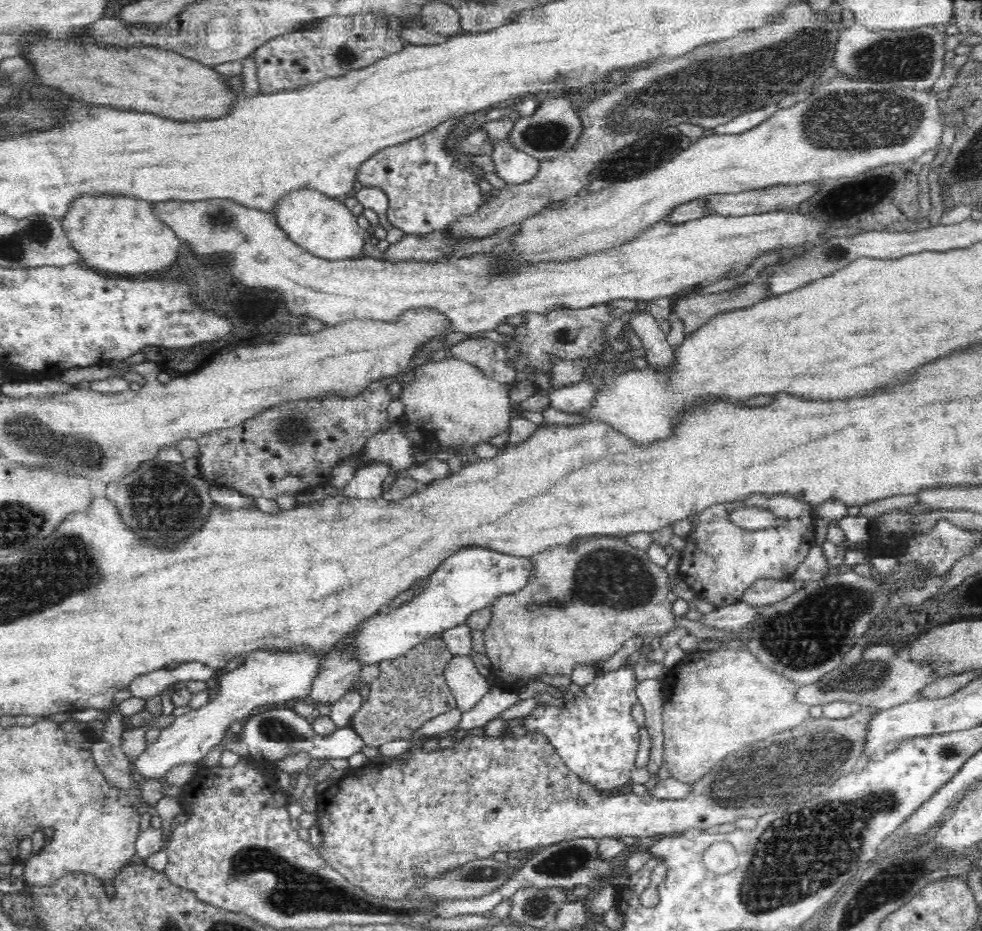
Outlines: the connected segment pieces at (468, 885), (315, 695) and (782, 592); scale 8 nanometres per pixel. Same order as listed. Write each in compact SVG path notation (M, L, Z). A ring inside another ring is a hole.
M494 857L486 860L476 859L474 864L466 864L466 868L458 868L458 872L450 872L446 880L438 880L438 884L430 884L430 892L418 893L421 897L442 897L446 901L454 899L478 899L496 890L518 874L521 861L496 861Z
M343 650L330 652L317 678L311 683L310 702L331 705L348 692L348 688L358 680L361 664L349 660L349 654Z
M760 578L746 590L741 600L752 606L763 606L775 603L796 590L792 578L766 580Z

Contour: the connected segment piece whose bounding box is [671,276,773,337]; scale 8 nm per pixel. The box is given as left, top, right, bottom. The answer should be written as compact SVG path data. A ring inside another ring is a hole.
M764 276L752 280L750 286L740 292L720 292L681 297L671 309L673 318L678 318L685 326L685 337L704 326L717 314L752 306L765 298L773 296L766 286Z

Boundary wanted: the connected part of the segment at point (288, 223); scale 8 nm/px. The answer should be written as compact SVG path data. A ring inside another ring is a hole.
M313 188L286 192L271 214L274 215L279 230L292 243L298 244L315 257L332 261L352 259L364 248L366 230L356 223L357 216L339 198L329 197Z

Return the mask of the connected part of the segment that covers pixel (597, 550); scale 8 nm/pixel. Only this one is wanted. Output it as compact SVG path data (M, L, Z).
M594 535L592 537L583 538L580 547L570 549L570 545L558 546L550 548L549 551L542 552L530 557L534 568L530 580L525 584L525 588L512 595L502 595L491 604L492 620L483 631L483 640L485 650L492 668L508 668L508 670L492 670L494 680L500 680L502 684L522 684L524 680L534 680L536 674L570 674L578 666L594 666L608 660L615 652L618 652L626 640L634 637L652 637L652 640L658 640L664 634L668 634L668 630L676 628L675 614L672 614L673 606L668 601L669 586L668 573L665 567L654 565L650 561L646 550L636 549L626 543L625 537L611 537L608 535Z

